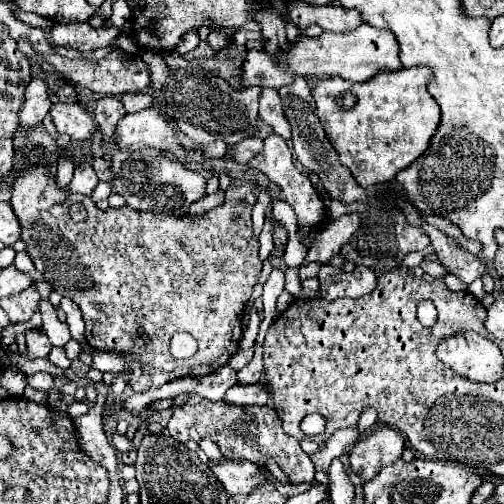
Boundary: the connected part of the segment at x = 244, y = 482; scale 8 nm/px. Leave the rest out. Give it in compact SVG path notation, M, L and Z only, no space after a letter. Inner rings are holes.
M209 461L209 467L229 495L249 495L267 483L265 471L251 461Z

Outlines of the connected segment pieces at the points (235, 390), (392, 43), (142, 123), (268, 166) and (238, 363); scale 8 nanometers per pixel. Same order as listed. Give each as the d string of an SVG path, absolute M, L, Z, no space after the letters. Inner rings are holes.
M261 383L255 385L233 385L225 397L225 403L231 405L265 405L269 401L269 393Z
M361 23L353 31L323 31L319 37L299 35L285 51L277 55L267 53L265 49L251 49L241 67L241 85L243 87L273 87L279 89L291 83L295 77L343 77L351 81L367 81L377 71L401 69L399 61L399 47L391 31L377 29L369 23Z
M145 109L133 115L125 115L123 123L119 123L113 137L117 139L117 147L121 151L141 151L141 149L171 151L193 171L199 171L207 179L211 177L211 171L205 171L201 165L191 163L185 157L179 139L173 135L173 129L165 121L165 117L155 109Z
M275 133L269 135L269 137L265 139L263 151L261 151L257 157L253 157L253 159L249 161L249 165L251 165L253 169L263 171L273 183L277 183L277 185L281 187L281 199L283 199L285 203L289 203L289 205L295 209L297 219L299 219L299 225L321 227L321 225L325 223L325 219L327 219L325 205L323 205L323 201L319 199L319 195L317 195L315 187L311 185L311 181L295 169L295 165L293 165L293 161L291 161L291 149L287 147L287 143L285 143L283 137L275 135Z
M247 349L247 351L237 351L233 357L231 357L231 361L229 361L229 365L235 369L235 371L239 371L239 369L243 369L249 361L251 361L251 357L253 357L253 349Z

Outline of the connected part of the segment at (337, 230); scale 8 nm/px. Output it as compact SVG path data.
M359 213L343 215L339 219L329 219L327 225L317 235L317 239L313 241L313 245L309 247L309 253L305 257L305 265L311 261L327 263L353 237L353 233L359 229L359 225L361 225Z

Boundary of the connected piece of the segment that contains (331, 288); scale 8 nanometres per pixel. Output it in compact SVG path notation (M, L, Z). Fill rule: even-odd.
M323 265L319 269L319 297L333 301L339 297L363 297L377 287L377 275L369 267L355 267L351 273Z

